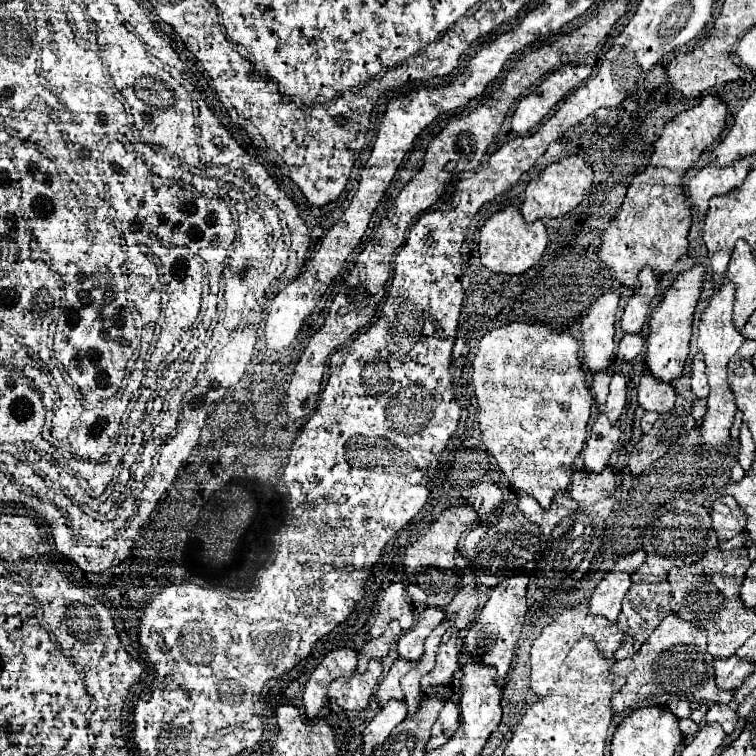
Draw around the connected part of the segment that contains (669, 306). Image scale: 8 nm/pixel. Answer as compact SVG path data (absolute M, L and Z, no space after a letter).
M700 265L692 267L686 273L680 273L674 285L664 293L664 299L654 307L650 315L650 335L646 341L648 347L646 347L644 361L652 371L652 375L666 383L682 375L684 361L688 357L688 341L692 335L692 315L702 289L702 277L704 277L704 269Z

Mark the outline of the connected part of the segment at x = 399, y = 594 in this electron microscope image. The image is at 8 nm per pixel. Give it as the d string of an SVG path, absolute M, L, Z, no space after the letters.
M392 583L384 595L380 597L378 601L380 605L380 613L378 613L378 619L376 623L372 625L370 633L374 631L372 637L380 635L380 631L390 623L390 621L398 621L402 625L402 629L410 629L412 627L412 609L410 609L410 603L408 603L408 597L406 597L406 589L402 583Z

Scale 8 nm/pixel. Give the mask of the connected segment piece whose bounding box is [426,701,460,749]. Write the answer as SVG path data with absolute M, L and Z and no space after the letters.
M452 701L444 703L444 709L440 711L434 727L432 727L432 737L426 743L426 749L436 749L442 747L452 735L454 731L460 727L460 711L458 705Z

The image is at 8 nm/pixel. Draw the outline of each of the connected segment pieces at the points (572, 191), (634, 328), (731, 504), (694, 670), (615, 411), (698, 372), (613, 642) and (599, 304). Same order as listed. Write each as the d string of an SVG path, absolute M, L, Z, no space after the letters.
M570 155L560 159L558 163L548 165L538 179L530 181L526 187L526 199L520 207L524 219L528 223L536 221L536 219L544 219L544 217L560 217L566 215L568 211L572 211L578 203L582 203L586 191L590 191L590 183L594 183L594 171L588 165L588 161L584 161L582 155Z
M642 269L638 275L640 287L638 291L630 297L630 301L626 303L622 317L620 317L620 329L624 333L640 333L644 323L646 323L646 315L648 315L648 307L656 295L656 285L658 285L658 277L654 275L654 271Z
M730 495L716 499L710 515L712 515L712 529L716 531L720 541L732 539L746 527L746 513L738 505L738 501Z
M670 613L660 625L652 631L648 641L640 647L640 651L624 661L616 661L610 669L612 675L626 677L622 689L612 697L610 707L612 711L624 713L624 709L634 707L636 703L644 701L646 697L668 693L688 701L710 701L710 703L730 703L734 699L732 691L722 691L714 683L714 659L706 651L706 631L694 627L692 623L678 619Z
M618 373L612 375L612 383L610 383L610 393L608 393L608 401L604 407L604 413L608 415L608 419L612 423L618 421L618 415L622 413L626 405L626 379Z
M696 353L692 359L692 391L696 397L708 397L708 381L704 373L704 355Z
M566 605L566 611L558 611L554 615L554 623L546 625L542 635L538 635L536 643L534 643L534 649L532 651L532 657L530 657L530 687L532 691L538 695L538 699L542 699L548 689L550 689L550 679L556 677L558 679L558 671L560 671L560 665L564 665L564 657L568 657L568 651L574 647L574 643L582 637L592 637L592 641L598 645L598 651L604 655L604 657L612 657L614 651L620 647L622 643L622 633L618 631L616 623L610 623L602 617L592 617L588 613L588 605Z
M610 289L596 299L588 315L582 319L582 361L594 375L606 371L614 355L614 321L620 295Z

